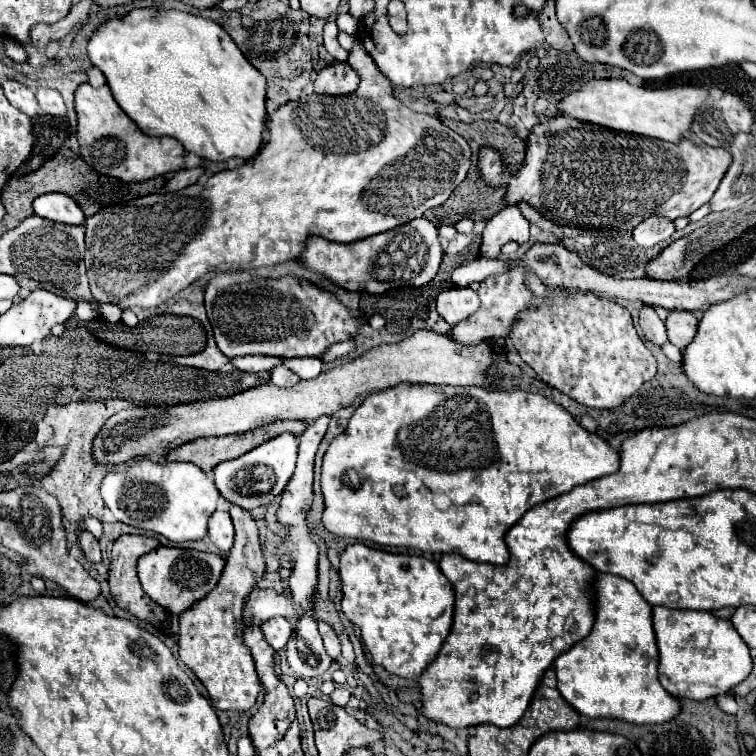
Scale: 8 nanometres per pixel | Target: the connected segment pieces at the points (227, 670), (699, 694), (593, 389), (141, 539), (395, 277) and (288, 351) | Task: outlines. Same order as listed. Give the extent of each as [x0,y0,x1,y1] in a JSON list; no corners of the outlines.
[[177,506,265,712],[653,606,753,700],[511,274,657,410],[109,534,171,632],[297,218,443,294],[205,272,359,358]]

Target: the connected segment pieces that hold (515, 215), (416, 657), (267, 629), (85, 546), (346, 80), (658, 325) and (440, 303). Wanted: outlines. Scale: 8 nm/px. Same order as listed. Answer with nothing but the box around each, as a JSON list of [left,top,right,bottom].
[[481,206,529,258],[341,544,455,682],[261,616,293,650],[79,530,101,564],[315,62,359,96],[639,306,669,346],[437,288,479,326]]

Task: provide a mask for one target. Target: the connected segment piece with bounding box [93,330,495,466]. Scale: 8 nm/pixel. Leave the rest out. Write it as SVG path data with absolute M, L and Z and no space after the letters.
M417 330L415 336L405 338L403 342L397 344L381 344L365 354L357 356L351 362L339 364L331 370L321 372L313 380L301 380L295 388L279 388L275 384L261 384L257 388L249 388L245 392L239 392L235 396L227 398L209 398L209 400L199 400L191 404L173 404L173 406L135 406L123 412L117 412L107 420L103 426L103 432L95 438L93 452L95 458L99 458L101 464L125 464L131 458L143 458L147 456L149 460L163 462L165 456L179 448L185 442L191 442L195 438L203 436L227 436L227 434L243 434L255 428L261 428L265 424L277 422L277 420L303 420L303 422L313 422L319 416L331 416L337 410L351 406L351 402L365 392L379 392L403 382L409 384L451 384L451 386L495 386L495 378L487 376L487 370L493 366L493 346L489 342L479 342L479 344L461 344L455 342L449 334L441 334L435 330Z

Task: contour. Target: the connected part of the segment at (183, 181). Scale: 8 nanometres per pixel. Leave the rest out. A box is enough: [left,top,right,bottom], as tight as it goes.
[163,166,205,190]

